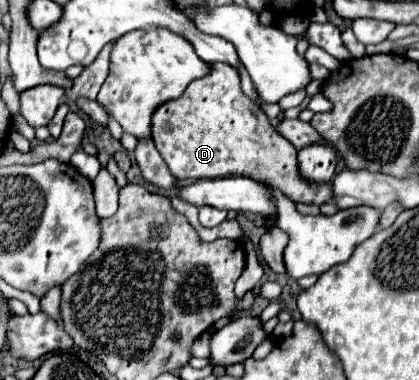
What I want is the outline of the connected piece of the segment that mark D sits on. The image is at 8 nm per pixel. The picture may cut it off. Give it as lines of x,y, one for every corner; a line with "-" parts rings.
210,64
210,74
192,80
178,100
162,104
152,116
152,140
170,172
180,180
244,174
276,186
294,202
320,206
332,200
330,184
316,186
300,178
294,146
272,128
262,108
240,90
238,72
230,64

